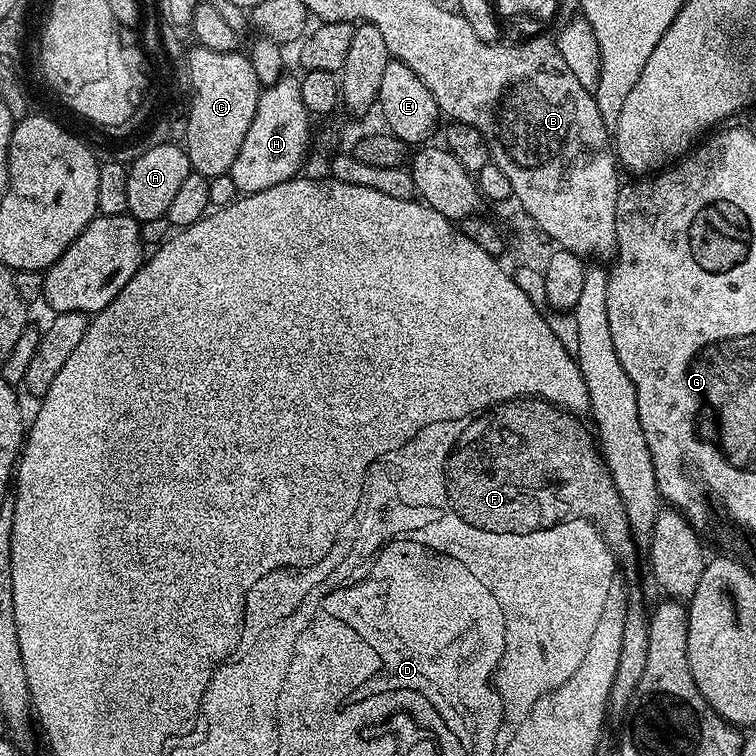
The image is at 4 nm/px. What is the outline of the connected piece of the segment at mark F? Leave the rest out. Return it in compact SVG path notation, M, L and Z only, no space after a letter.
M517 398L515 400L505 400L502 404L497 404L494 408L489 408L487 412L481 412L475 418L467 421L464 426L464 433L458 437L456 440L456 446L453 448L452 453L448 455L447 465L452 469L452 472L449 473L451 477L451 492L452 492L452 500L455 501L456 508L459 509L461 516L467 517L467 520L470 520L472 524L479 524L481 528L490 528L490 529L509 529L515 530L516 532L526 532L526 530L532 530L532 528L538 528L538 526L546 526L546 524L552 524L552 522L556 522L556 520L562 520L564 515L568 513L570 510L572 512L577 512L579 514L583 513L591 513L592 516L596 518L596 520L600 520L600 522L604 525L604 531L608 533L609 538L611 539L612 544L615 544L616 552L620 553L620 556L624 557L626 560L630 560L632 556L632 550L637 547L637 543L632 538L632 530L628 525L628 518L626 514L626 510L622 504L622 498L618 496L618 490L614 488L614 482L610 478L610 474L608 473L608 465L605 464L603 455L598 447L597 441L594 439L593 433L590 431L588 433L588 428L583 424L581 417L579 415L573 414L563 408L558 408L556 405L551 404L549 400L541 400L539 398Z

